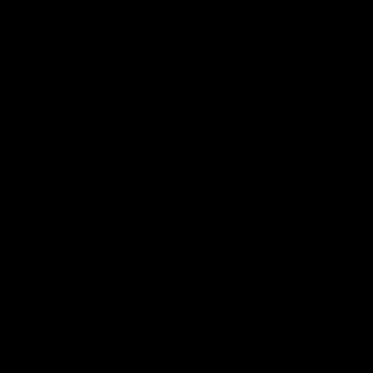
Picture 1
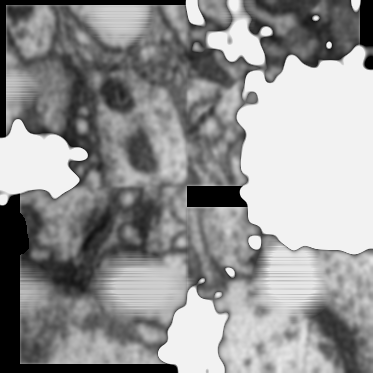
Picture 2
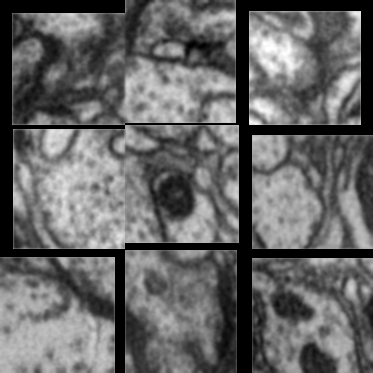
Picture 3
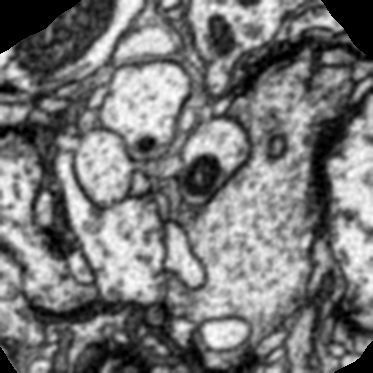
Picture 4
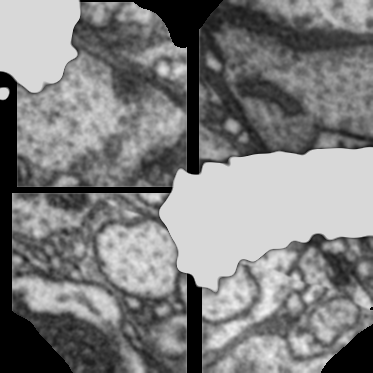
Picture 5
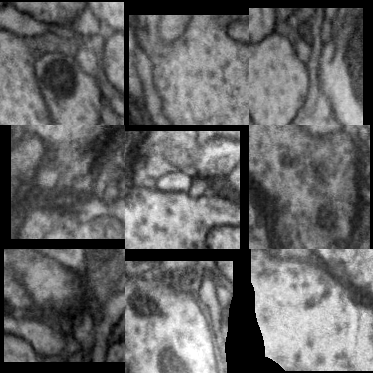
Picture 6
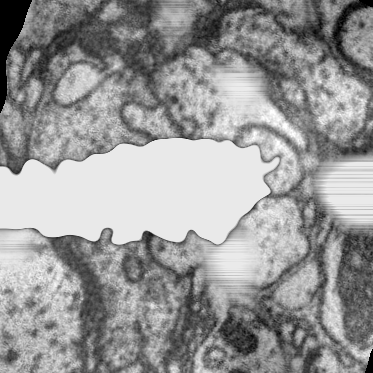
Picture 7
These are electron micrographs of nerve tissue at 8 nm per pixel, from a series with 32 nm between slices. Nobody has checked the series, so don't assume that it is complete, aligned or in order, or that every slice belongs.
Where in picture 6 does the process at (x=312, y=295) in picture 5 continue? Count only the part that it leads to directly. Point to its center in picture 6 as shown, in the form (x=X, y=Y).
(x=171, y=182)

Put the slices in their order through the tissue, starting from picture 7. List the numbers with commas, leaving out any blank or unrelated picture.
7, 4, 3, 6, 2, 5

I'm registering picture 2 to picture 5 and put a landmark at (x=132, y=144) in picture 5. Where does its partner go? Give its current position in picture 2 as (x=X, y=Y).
(x=76, y=310)

